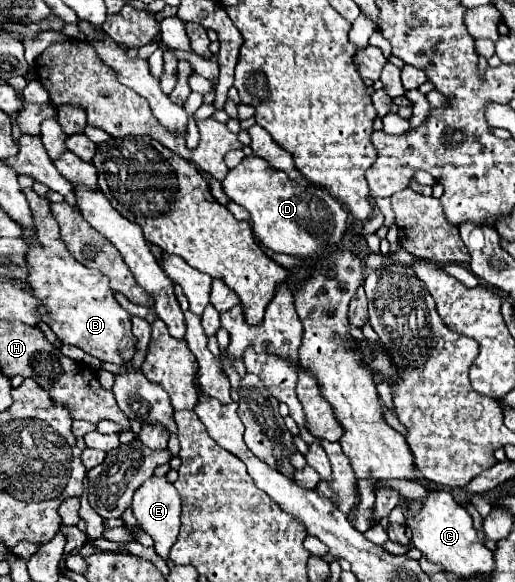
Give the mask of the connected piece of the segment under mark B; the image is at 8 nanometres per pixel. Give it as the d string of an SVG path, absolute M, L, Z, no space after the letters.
M33 188L23 190L33 218L37 240L31 240L31 232L23 230L25 240L29 242L29 286L35 290L35 298L41 306L41 320L57 334L65 344L73 344L85 350L91 356L97 356L103 362L113 362L125 366L137 354L137 338L131 332L131 314L119 306L109 286L109 278L99 270L87 268L71 258L67 246L59 236L57 220L49 210L49 202L39 198Z

